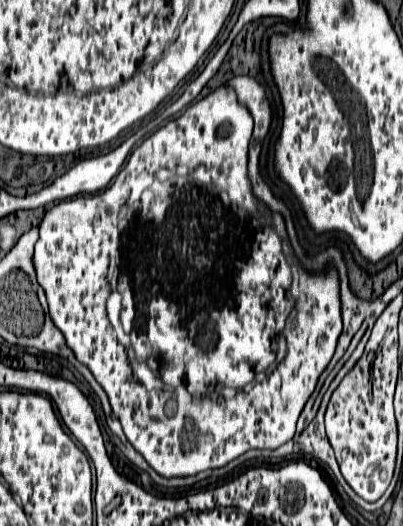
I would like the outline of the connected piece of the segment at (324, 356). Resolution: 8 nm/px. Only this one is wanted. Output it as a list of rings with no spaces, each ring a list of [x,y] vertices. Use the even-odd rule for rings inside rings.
[[[219,86],[219,88],[215,88],[211,94],[207,94],[203,100],[195,102],[193,106],[189,106],[189,108],[185,110],[183,116],[179,116],[177,120],[167,122],[167,124],[165,124],[163,128],[159,128],[153,136],[149,136],[139,148],[135,148],[133,154],[131,154],[131,158],[129,158],[129,164],[121,170],[121,174],[115,178],[115,182],[111,182],[111,186],[109,186],[107,190],[103,190],[103,192],[99,192],[99,194],[93,194],[93,196],[77,196],[77,198],[61,200],[59,204],[55,204],[51,210],[45,212],[45,216],[43,216],[41,224],[39,224],[39,240],[37,240],[37,244],[35,244],[33,260],[35,260],[37,282],[43,286],[45,296],[47,296],[49,316],[51,316],[53,324],[63,332],[65,342],[67,342],[67,346],[73,350],[75,358],[91,370],[91,374],[95,376],[95,380],[97,380],[97,382],[103,386],[103,390],[107,392],[109,402],[111,402],[111,408],[113,408],[113,414],[119,418],[127,440],[129,440],[129,442],[133,444],[133,448],[147,460],[147,464],[149,464],[157,474],[161,474],[163,478],[195,476],[195,474],[205,472],[205,470],[223,468],[225,464],[229,464],[231,460],[239,458],[239,456],[245,454],[247,450],[253,450],[253,448],[271,448],[271,450],[275,450],[275,448],[283,446],[285,442],[289,442],[289,440],[295,436],[297,418],[299,418],[299,414],[301,414],[305,402],[307,402],[309,396],[313,394],[319,376],[323,374],[323,370],[327,368],[329,360],[333,358],[335,346],[337,346],[337,340],[339,340],[339,334],[341,334],[341,330],[343,330],[343,324],[341,324],[341,298],[339,298],[339,272],[337,272],[337,268],[335,268],[335,266],[327,266],[321,274],[311,274],[311,272],[307,272],[305,268],[297,268],[296,259],[294,258],[287,238],[283,217],[279,213],[270,212],[266,207],[263,208],[263,205],[252,194],[251,182],[249,182],[249,178],[247,178],[247,150],[249,150],[251,132],[253,132],[253,118],[251,118],[251,114],[249,114],[247,106],[243,106],[241,102],[237,102],[235,90],[231,90],[231,86]],[[156,178],[161,182],[165,180],[171,182],[171,202],[169,202],[169,208],[167,208],[167,212],[161,214],[161,222],[141,222],[141,220],[137,220],[137,218],[133,218],[133,220],[129,222],[127,230],[123,232],[121,246],[119,246],[121,264],[119,264],[117,282],[115,282],[115,280],[111,282],[111,288],[113,288],[113,290],[119,290],[121,296],[123,296],[123,300],[121,300],[121,324],[123,324],[123,330],[127,330],[129,336],[131,336],[131,346],[133,346],[133,350],[135,350],[137,362],[147,362],[151,368],[159,370],[159,374],[161,374],[165,384],[162,391],[151,390],[145,392],[145,388],[143,388],[137,378],[133,376],[127,350],[123,345],[117,342],[115,330],[113,330],[113,326],[109,324],[109,318],[107,318],[105,300],[107,300],[107,296],[111,294],[111,288],[109,288],[109,282],[107,282],[109,250],[107,250],[105,244],[109,244],[109,240],[111,240],[111,230],[117,226],[117,216],[119,216],[119,212],[124,206],[132,208],[133,205],[140,200],[142,192],[151,186],[153,180]],[[287,290],[291,290],[293,300],[295,300],[295,306],[293,306],[291,298],[287,298]],[[291,312],[295,312],[295,318],[289,322]],[[279,334],[283,334],[285,337],[288,348],[285,360],[283,360],[283,362],[275,368],[275,372],[269,376],[269,378],[273,380],[273,384],[263,382],[263,384],[259,386],[261,390],[259,390],[259,392],[255,394],[255,398],[251,398],[251,400],[231,400],[236,394],[236,390],[237,392],[243,392],[243,388],[245,388],[249,382],[255,380],[255,374],[263,374],[265,370],[269,370],[269,366],[271,366],[273,360],[275,360],[275,346],[277,346],[277,342],[279,342]],[[223,386],[229,386],[229,388],[225,388],[223,394],[220,394],[225,398],[219,398],[219,400],[215,402],[211,392],[215,392],[217,388],[223,388]]]

